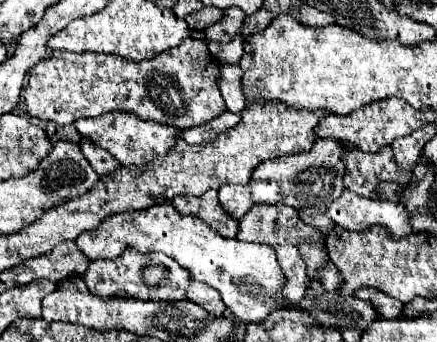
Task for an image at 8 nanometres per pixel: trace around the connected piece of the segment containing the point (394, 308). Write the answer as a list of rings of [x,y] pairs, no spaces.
[[[361,286],[359,290],[355,290],[355,296],[361,300],[371,300],[383,318],[399,318],[401,316],[403,304],[399,300],[385,296],[385,292],[381,292],[381,290],[373,290],[373,286],[365,286],[365,288]]]

